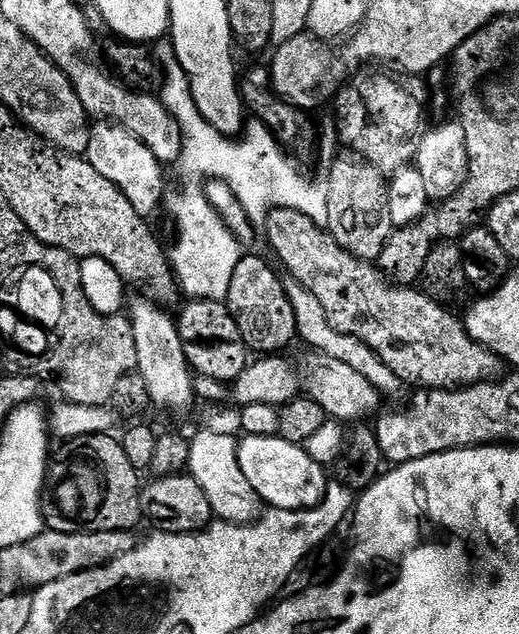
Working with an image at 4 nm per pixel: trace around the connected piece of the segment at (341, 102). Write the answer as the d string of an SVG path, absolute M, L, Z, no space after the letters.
M362 68L351 74L332 102L332 106L338 109L336 134L341 145L368 160L368 164L387 176L393 175L398 169L409 167L415 161L428 129L426 86L422 82L425 81L419 75L395 72L390 68Z

